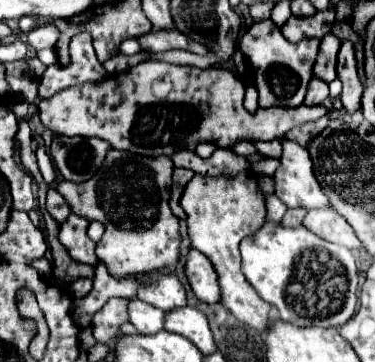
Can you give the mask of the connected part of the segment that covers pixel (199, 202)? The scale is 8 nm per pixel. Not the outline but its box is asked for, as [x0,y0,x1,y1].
[181,171,277,335]

